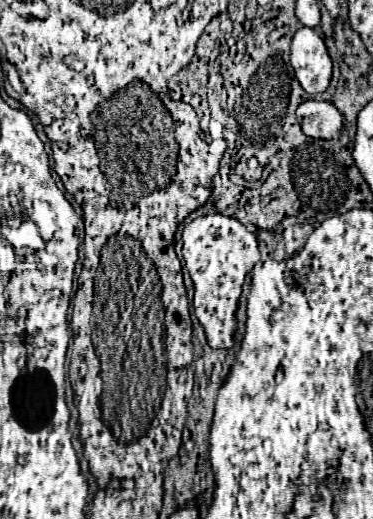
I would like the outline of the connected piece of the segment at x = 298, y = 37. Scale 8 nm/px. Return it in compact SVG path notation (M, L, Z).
M301 27L293 35L289 61L295 77L309 95L323 93L331 81L331 59L323 39L311 27Z

